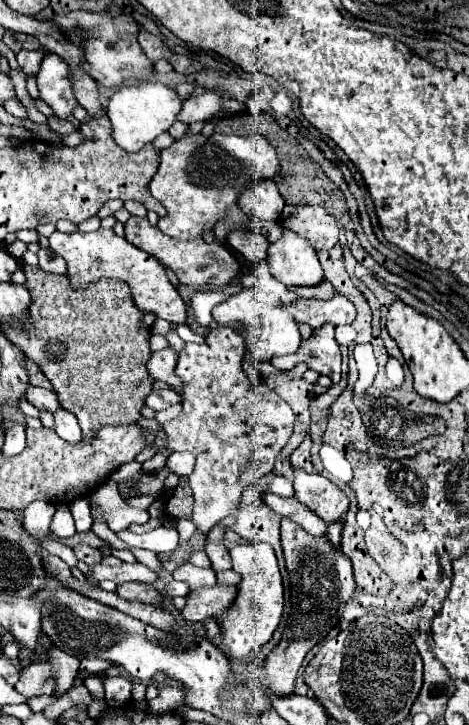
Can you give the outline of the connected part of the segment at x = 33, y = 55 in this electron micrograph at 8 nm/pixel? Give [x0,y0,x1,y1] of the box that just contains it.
[16,49,44,75]

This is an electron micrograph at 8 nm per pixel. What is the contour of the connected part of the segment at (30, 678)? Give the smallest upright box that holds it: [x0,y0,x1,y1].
[16,661,56,697]

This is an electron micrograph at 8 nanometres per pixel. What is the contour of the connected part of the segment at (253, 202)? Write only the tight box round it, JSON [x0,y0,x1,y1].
[238,179,284,221]

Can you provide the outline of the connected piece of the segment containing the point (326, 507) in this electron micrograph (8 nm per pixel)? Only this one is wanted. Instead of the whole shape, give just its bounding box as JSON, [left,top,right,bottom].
[294,469,348,523]

